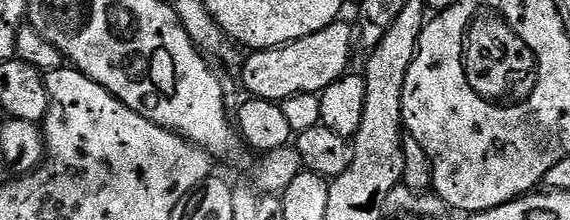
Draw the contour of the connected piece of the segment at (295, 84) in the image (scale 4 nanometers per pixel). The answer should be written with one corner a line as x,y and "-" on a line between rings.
339,19
304,39
289,41
287,45
278,45
275,49
251,52
240,70
247,94
281,103
297,93
321,94
323,89
347,76
349,69
346,68
350,65
350,52
354,49
356,33
344,22

